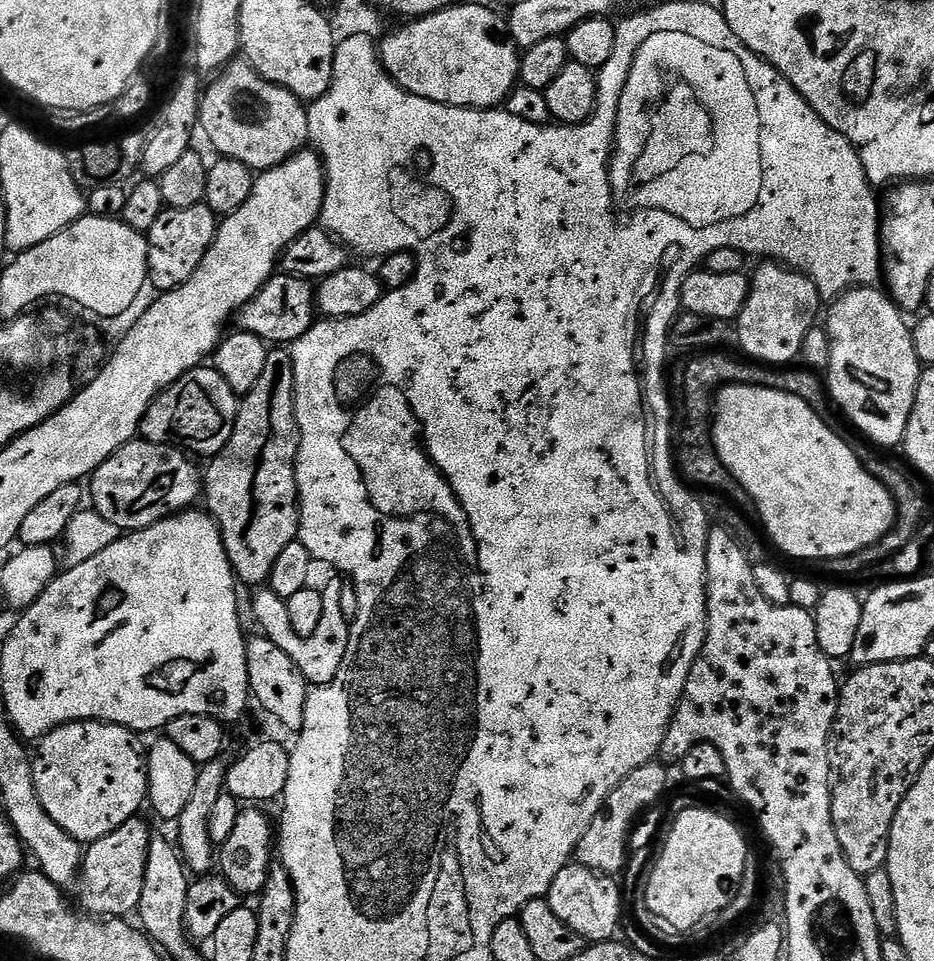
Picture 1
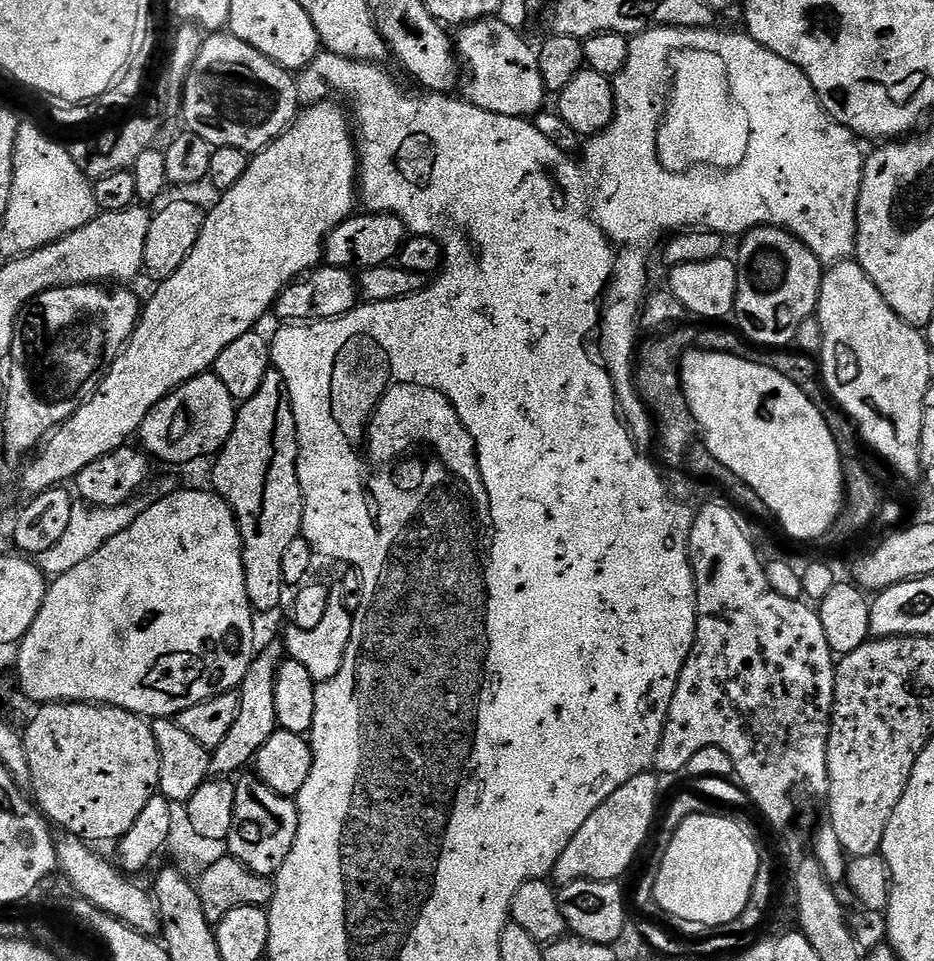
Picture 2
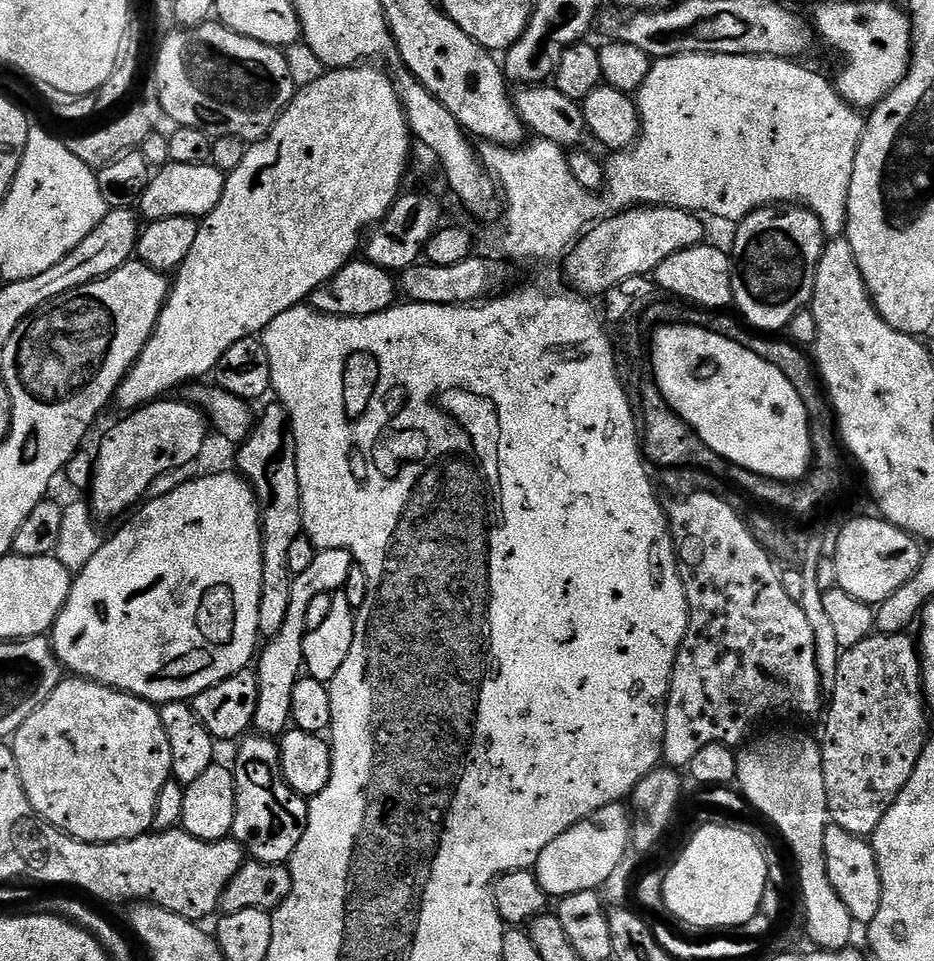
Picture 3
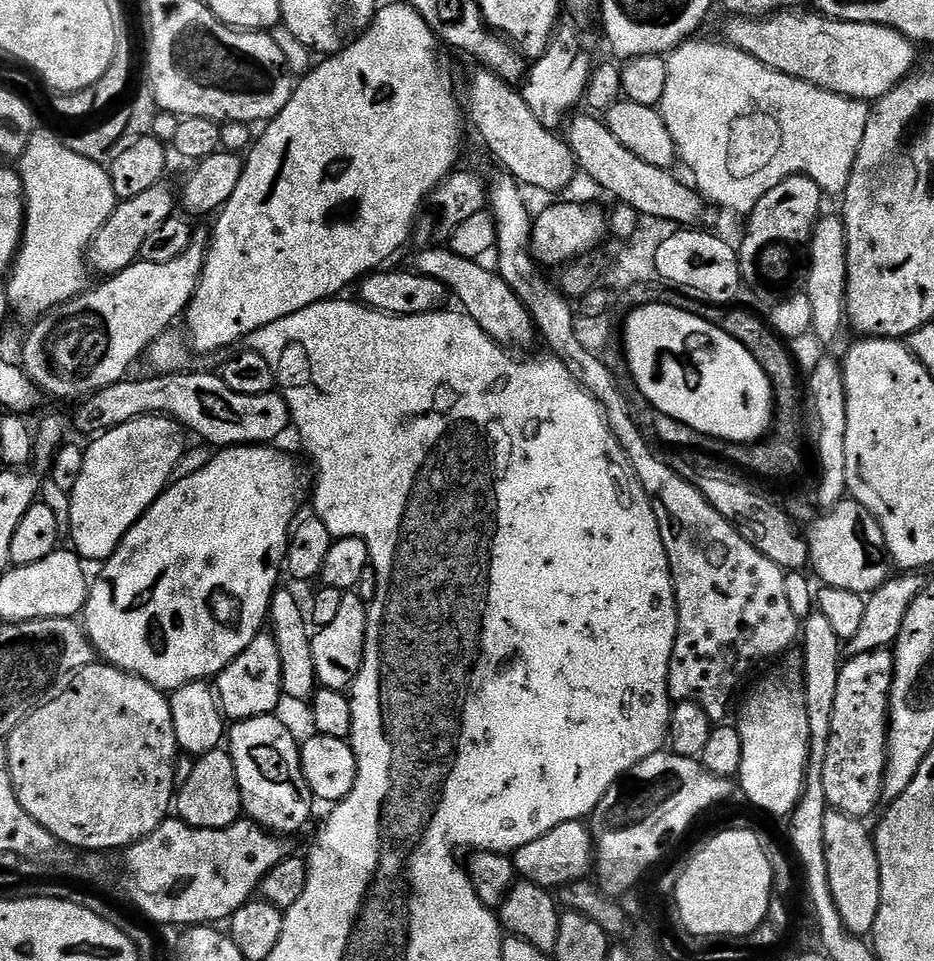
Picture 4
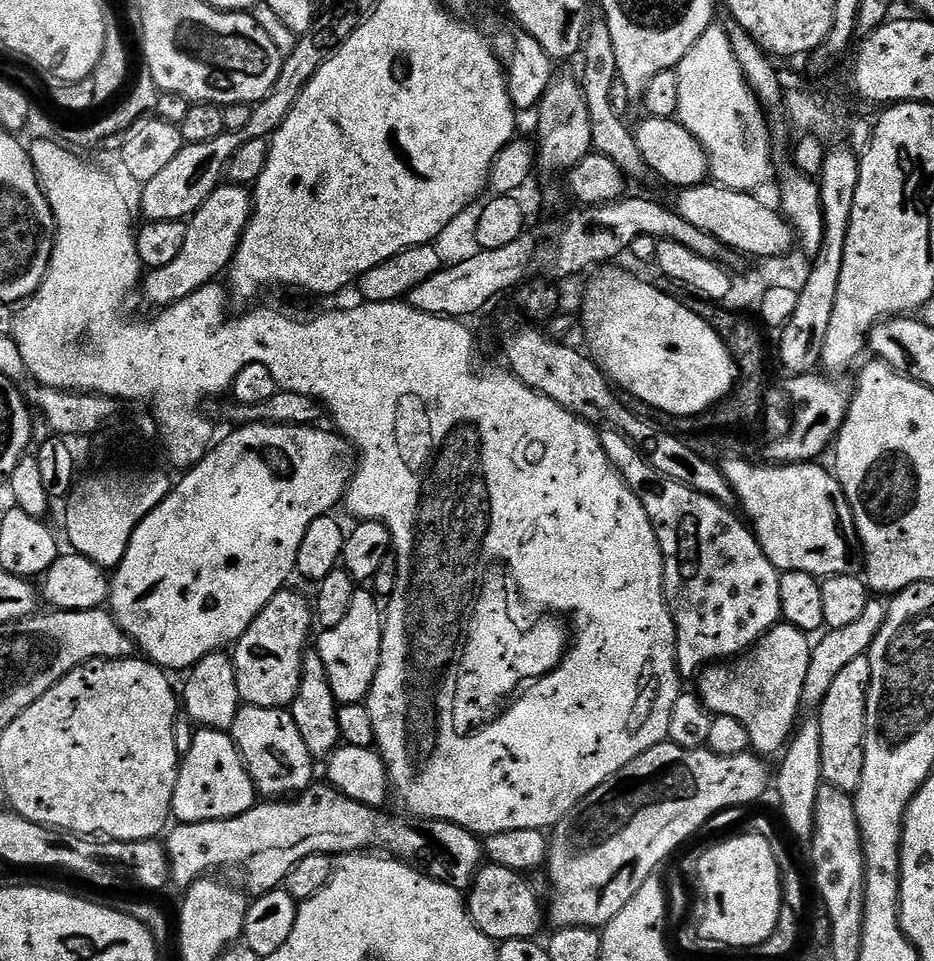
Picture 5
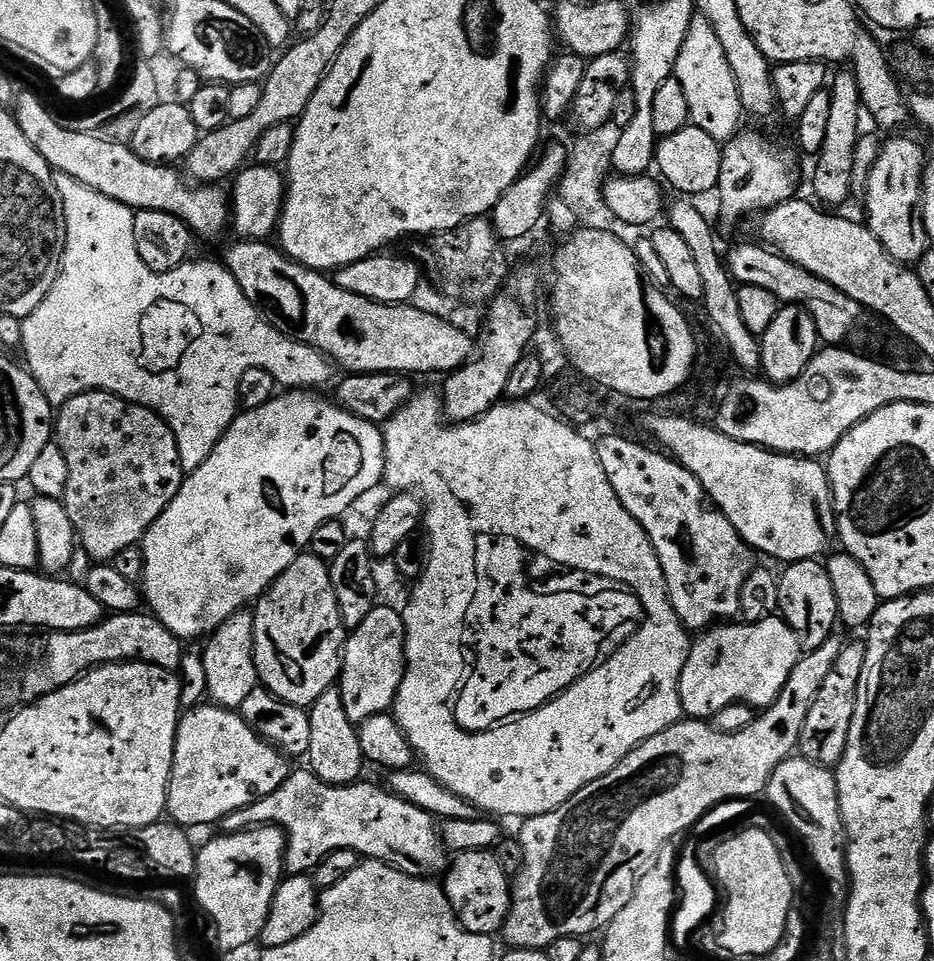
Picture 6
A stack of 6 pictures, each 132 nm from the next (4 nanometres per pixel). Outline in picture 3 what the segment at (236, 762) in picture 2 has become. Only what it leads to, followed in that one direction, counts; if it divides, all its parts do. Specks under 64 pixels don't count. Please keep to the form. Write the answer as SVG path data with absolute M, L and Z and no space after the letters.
M321 548L317 551L314 562L302 574L292 581L290 590L290 607L286 609L286 622L282 622L282 630L267 641L268 644L259 649L258 659L254 664L256 681L258 682L258 710L254 710L254 728L261 736L279 738L288 731L292 719L290 710L290 694L294 694L294 686L302 679L304 666L304 615L313 598L318 594L341 591L350 578L350 570L354 567L352 555L346 550L330 550Z

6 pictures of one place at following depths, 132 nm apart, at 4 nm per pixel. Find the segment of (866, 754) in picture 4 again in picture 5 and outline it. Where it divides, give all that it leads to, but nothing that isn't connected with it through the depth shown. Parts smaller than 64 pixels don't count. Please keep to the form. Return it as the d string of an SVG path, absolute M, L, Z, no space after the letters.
M859 656L838 673L838 678L834 678L830 690L826 690L826 698L818 705L822 748L820 775L823 783L849 794L855 793L856 784L862 776L866 698L869 686L870 662L867 656Z

